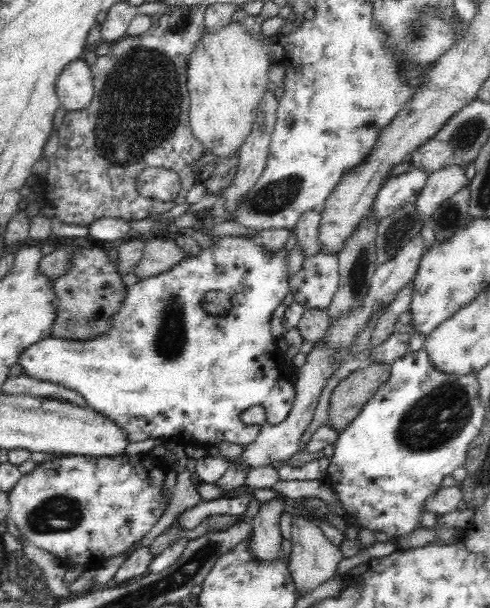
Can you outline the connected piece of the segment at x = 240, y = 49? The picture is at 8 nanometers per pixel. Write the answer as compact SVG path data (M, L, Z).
M243 23L204 31L191 53L188 64L188 92L190 95L189 124L206 153L216 156L213 164L226 159L251 132L256 119L256 108L267 90L269 51L267 43L253 37Z

